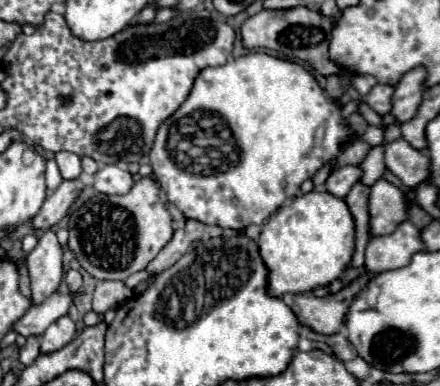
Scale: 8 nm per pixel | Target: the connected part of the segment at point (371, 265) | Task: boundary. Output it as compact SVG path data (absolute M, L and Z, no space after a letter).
M402 221L394 233L384 237L372 237L366 247L366 271L382 273L390 269L400 269L410 263L412 255L422 251L424 243L420 239L420 229L410 221Z

